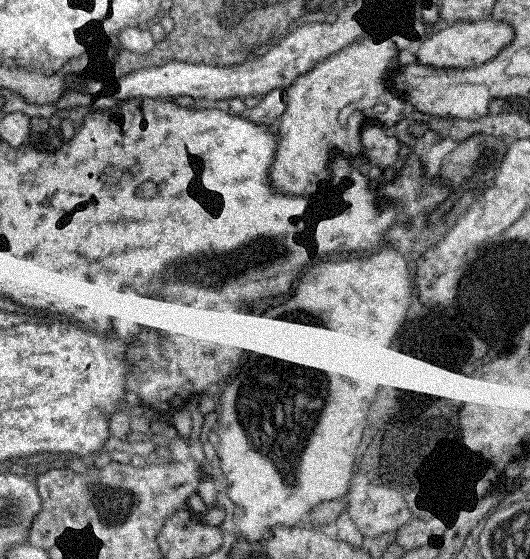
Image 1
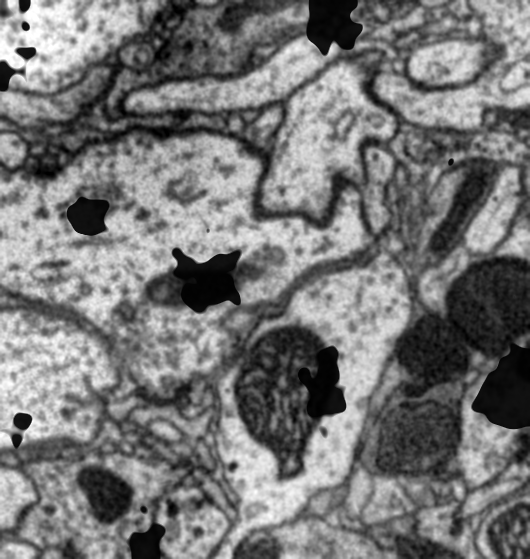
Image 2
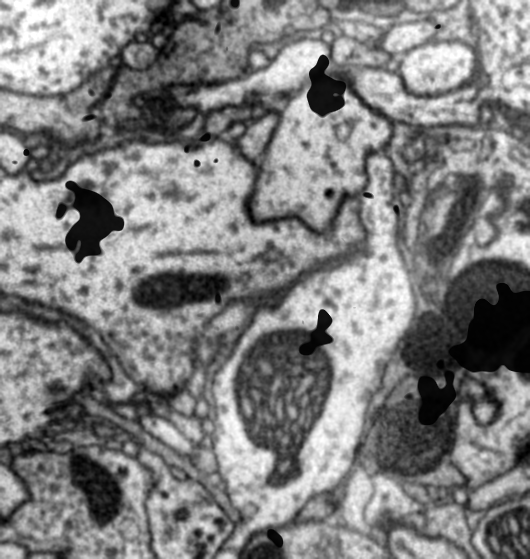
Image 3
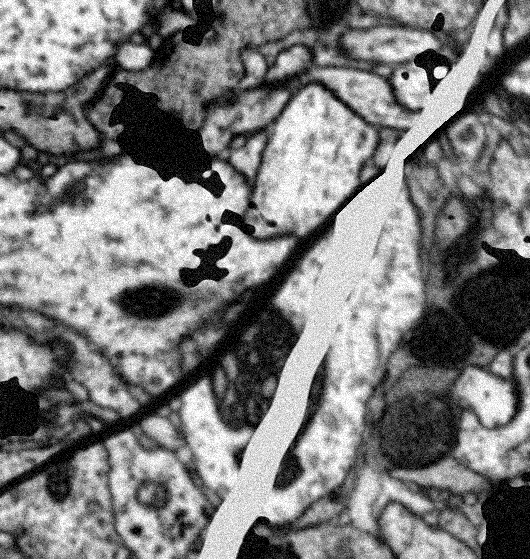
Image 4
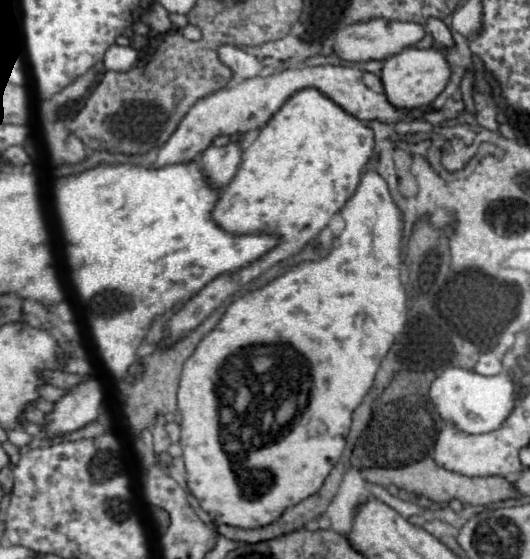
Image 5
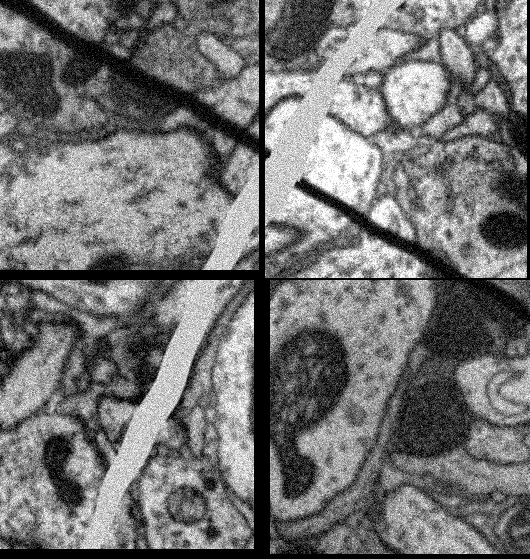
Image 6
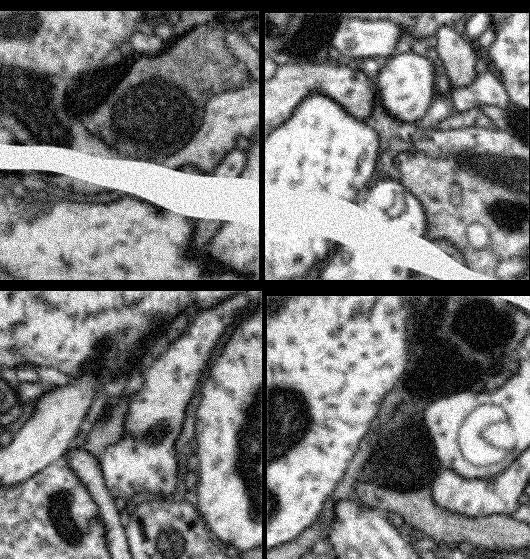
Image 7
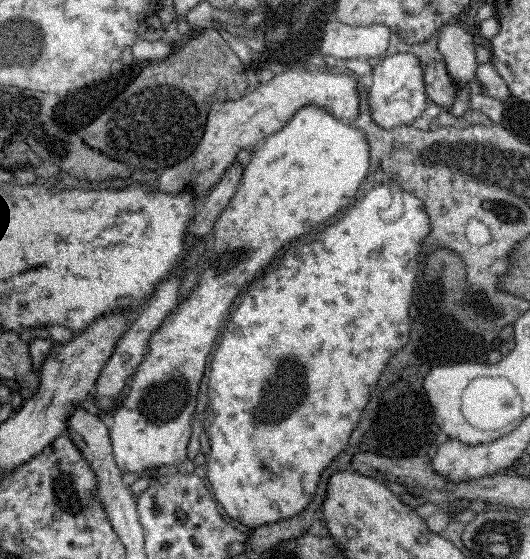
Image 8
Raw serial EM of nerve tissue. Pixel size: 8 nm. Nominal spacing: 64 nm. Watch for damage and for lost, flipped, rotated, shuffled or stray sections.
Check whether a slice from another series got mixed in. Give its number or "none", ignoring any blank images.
none

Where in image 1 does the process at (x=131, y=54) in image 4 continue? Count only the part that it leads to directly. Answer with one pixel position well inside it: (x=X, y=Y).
(x=130, y=39)

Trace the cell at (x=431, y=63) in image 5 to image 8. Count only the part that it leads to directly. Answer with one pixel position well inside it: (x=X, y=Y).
(x=398, y=97)

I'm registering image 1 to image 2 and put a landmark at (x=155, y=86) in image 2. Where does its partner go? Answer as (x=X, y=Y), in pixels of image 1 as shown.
(x=158, y=71)

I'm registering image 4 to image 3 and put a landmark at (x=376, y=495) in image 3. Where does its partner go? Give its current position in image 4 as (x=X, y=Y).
(x=384, y=494)

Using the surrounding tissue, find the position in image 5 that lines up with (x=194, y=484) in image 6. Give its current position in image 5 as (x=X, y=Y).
(x=158, y=500)

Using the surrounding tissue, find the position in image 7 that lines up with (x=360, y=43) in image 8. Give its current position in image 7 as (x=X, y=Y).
(x=363, y=41)

